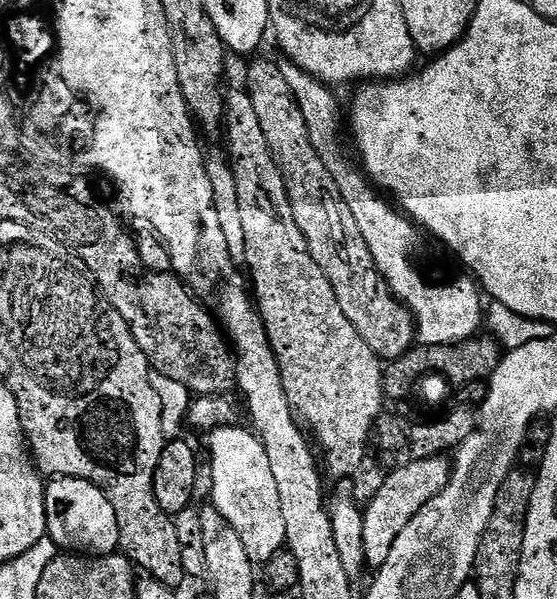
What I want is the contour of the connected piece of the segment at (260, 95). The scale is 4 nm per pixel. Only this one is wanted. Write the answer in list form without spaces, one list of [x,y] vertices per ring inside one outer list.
[[[260,58],[251,64],[246,78],[246,91],[252,99],[264,138],[268,141],[272,158],[275,159],[276,166],[283,175],[285,189],[288,190],[293,220],[304,234],[312,258],[332,283],[337,304],[378,360],[387,364],[403,357],[417,341],[414,316],[395,298],[386,279],[375,266],[372,250],[369,249],[352,210],[341,197],[336,180],[308,138],[304,114],[284,79],[281,65],[277,61],[274,63]]]

